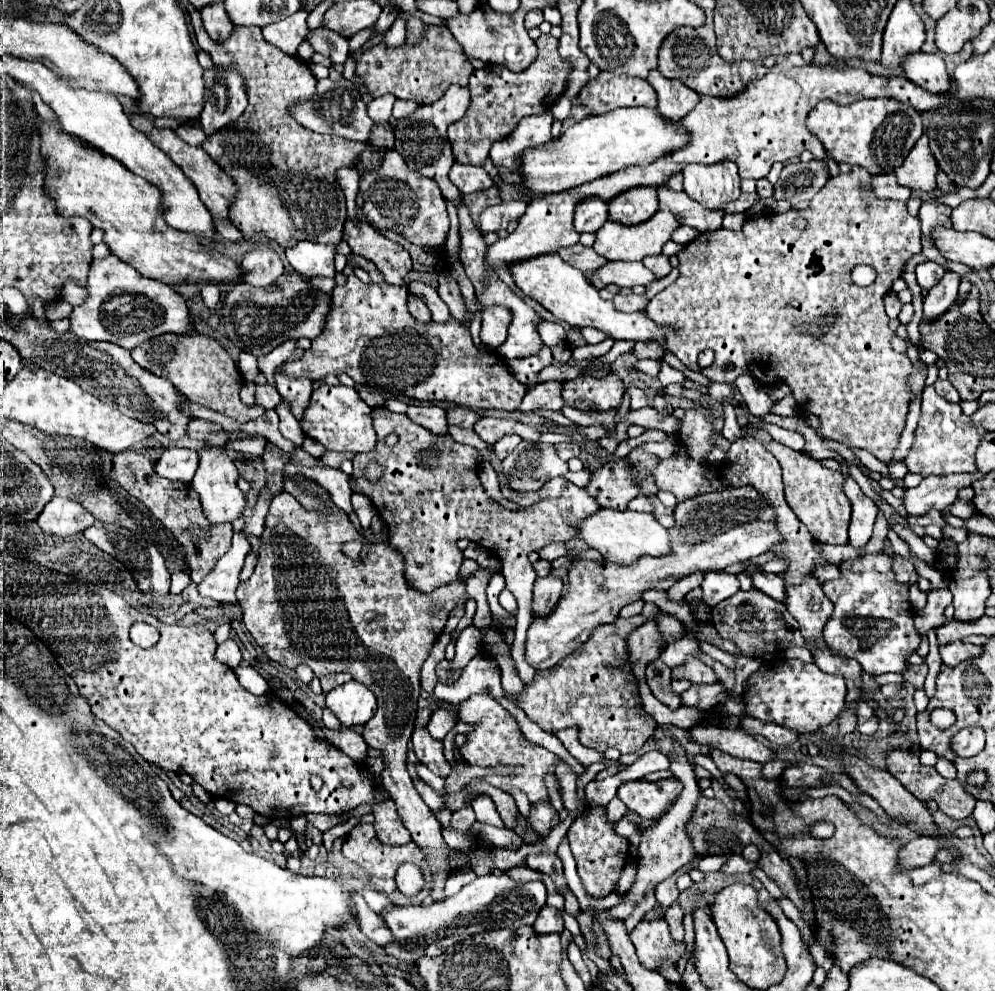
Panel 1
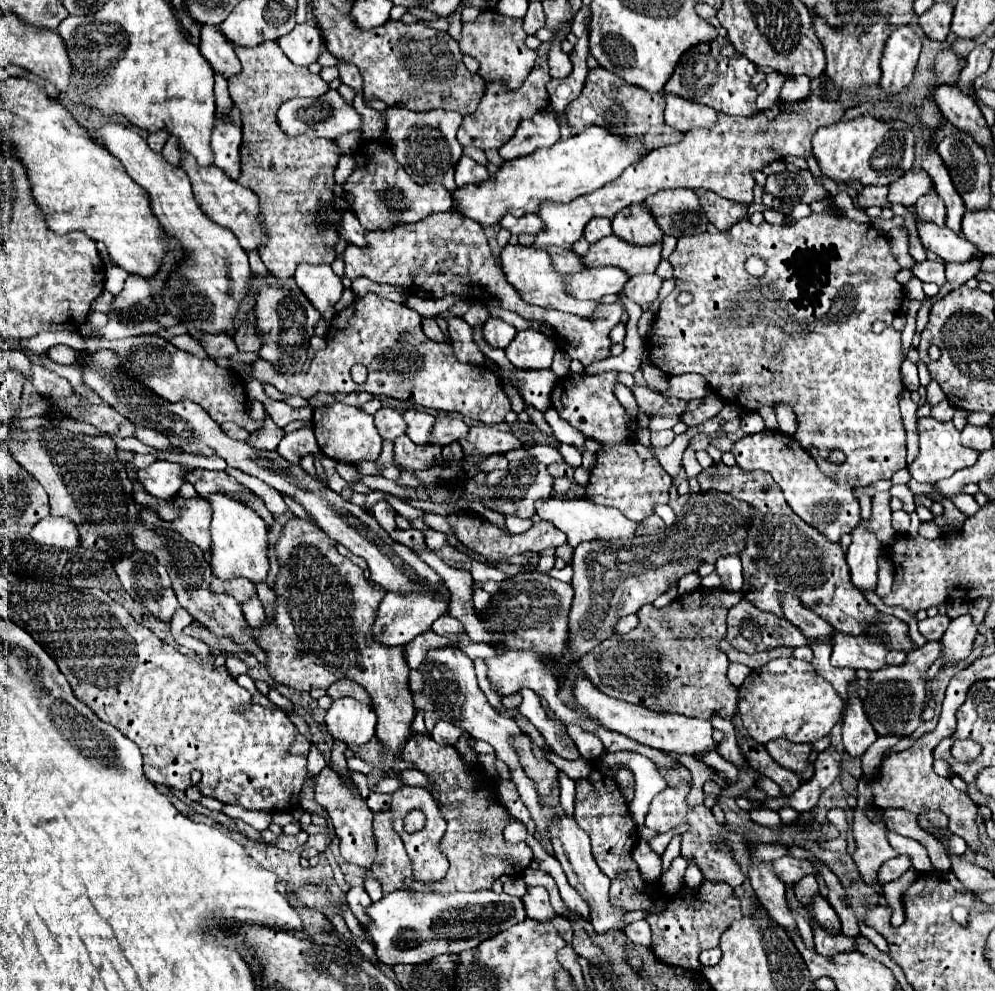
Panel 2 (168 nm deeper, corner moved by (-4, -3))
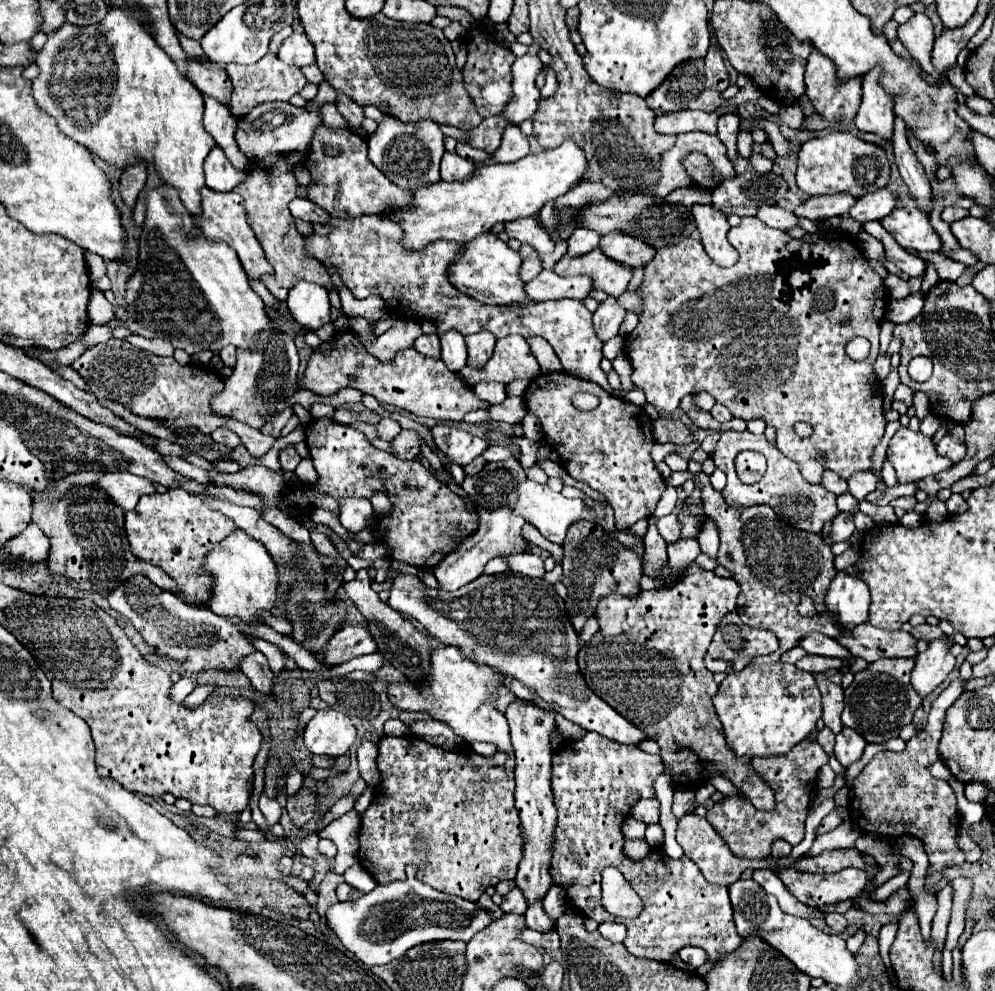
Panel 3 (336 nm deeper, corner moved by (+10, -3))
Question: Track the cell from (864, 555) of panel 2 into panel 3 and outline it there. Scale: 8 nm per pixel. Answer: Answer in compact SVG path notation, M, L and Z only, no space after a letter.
M838 571L828 587L826 603L840 625L848 629L868 621L870 593L868 585L864 585L864 581L856 573Z

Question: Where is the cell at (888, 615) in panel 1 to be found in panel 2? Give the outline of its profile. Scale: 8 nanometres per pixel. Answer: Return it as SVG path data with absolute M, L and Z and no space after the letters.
M870 627L870 633L866 633L866 637L850 637L844 633L836 633L830 663L834 667L878 671L886 665L888 649L882 643L884 637L886 635L880 633L878 627Z

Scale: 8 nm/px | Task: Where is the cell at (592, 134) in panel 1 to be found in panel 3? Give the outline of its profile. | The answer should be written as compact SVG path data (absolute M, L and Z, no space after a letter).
M566 139L556 149L544 149L536 155L526 155L514 163L492 163L478 167L464 181L438 181L414 191L414 205L394 213L390 219L402 225L406 249L424 249L430 241L452 239L468 243L482 233L488 233L496 223L514 221L520 217L536 217L540 209L572 187L584 181L588 159L572 139Z

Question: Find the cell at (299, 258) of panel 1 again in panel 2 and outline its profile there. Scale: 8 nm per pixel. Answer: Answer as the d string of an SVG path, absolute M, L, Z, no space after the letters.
M298 265L296 285L306 295L306 299L320 311L322 319L328 323L334 319L334 305L342 297L342 281L332 271L330 265Z

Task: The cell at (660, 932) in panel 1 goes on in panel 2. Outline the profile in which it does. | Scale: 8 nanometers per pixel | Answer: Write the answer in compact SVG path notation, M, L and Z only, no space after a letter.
M644 919L626 925L624 931L626 931L628 939L634 941L636 945L646 945L646 947L650 947L650 927L648 927L648 923L646 923Z

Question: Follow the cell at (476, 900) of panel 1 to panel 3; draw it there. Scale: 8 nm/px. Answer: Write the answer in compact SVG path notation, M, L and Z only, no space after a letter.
M408 877L406 881L392 881L388 885L376 885L374 891L362 895L356 901L336 903L328 909L326 921L338 935L342 945L356 955L368 967L386 965L416 945L428 941L464 941L468 943L476 933L488 927L494 915L480 909L476 901L464 901L452 897Z

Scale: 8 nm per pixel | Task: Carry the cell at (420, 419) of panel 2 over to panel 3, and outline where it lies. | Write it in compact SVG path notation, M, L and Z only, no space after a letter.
M382 417L382 421L376 425L376 429L378 429L378 437L384 441L394 441L394 437L402 431L400 423L394 421L392 417Z

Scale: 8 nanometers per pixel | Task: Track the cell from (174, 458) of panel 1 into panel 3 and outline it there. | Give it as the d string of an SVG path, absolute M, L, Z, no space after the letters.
M128 471L106 473L96 485L108 497L112 497L112 501L116 505L120 505L124 511L134 509L142 495L148 495L148 493L156 491L152 481L148 481L146 477L136 477L136 475L128 473Z

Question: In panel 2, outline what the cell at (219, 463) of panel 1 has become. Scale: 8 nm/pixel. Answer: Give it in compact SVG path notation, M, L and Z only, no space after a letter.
M226 495L210 497L212 513L212 557L210 569L214 577L228 581L234 577L246 577L248 581L264 583L270 571L268 563L268 527L266 523L242 501L234 501Z

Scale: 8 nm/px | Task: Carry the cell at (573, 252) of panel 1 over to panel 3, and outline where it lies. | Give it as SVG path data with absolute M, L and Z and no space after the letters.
M522 245L520 247L520 255L524 259L522 269L520 269L520 277L522 277L522 281L532 281L544 269L542 261L540 261L540 255L536 253L536 249L532 249L532 245Z

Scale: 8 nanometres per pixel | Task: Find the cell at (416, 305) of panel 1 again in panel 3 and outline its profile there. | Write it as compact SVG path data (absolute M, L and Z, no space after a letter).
M432 333L432 335L420 335L414 341L414 349L420 351L422 355L428 355L428 357L438 359L440 357L440 341L438 341L438 335L436 333Z

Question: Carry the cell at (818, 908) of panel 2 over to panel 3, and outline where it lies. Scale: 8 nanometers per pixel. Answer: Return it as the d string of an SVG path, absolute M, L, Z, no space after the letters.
M826 913L824 915L824 919L826 919L826 923L828 923L828 927L832 929L832 931L844 931L846 927L848 927L848 921L840 915L840 913Z

